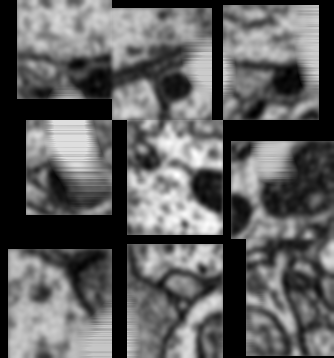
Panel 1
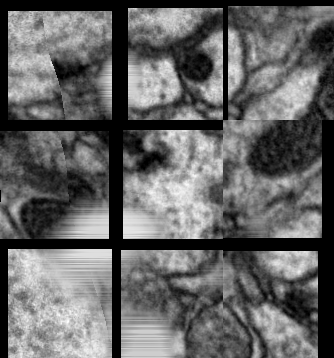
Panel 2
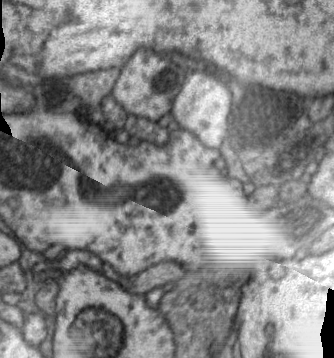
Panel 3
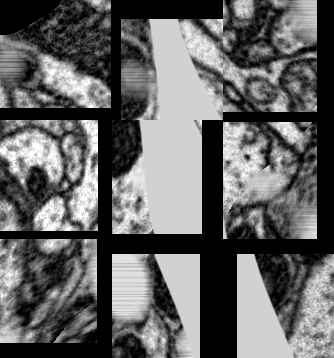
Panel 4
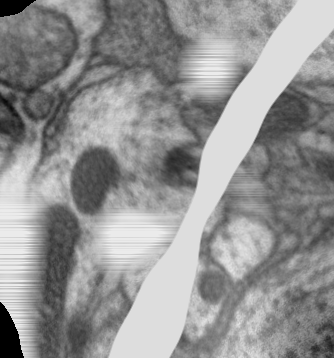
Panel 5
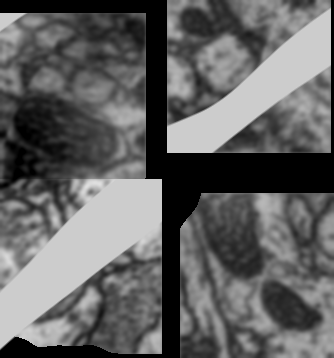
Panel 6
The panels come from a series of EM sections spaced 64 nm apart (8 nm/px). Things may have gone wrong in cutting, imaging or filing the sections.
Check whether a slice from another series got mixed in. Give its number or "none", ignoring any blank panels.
none

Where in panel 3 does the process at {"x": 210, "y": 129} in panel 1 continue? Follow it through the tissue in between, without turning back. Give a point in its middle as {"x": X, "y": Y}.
{"x": 145, "y": 130}

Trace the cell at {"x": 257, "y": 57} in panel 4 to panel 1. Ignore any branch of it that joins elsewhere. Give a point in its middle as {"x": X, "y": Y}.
{"x": 307, "y": 312}

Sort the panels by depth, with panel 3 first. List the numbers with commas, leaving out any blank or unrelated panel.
3, 1, 4, 5, 6, 2

